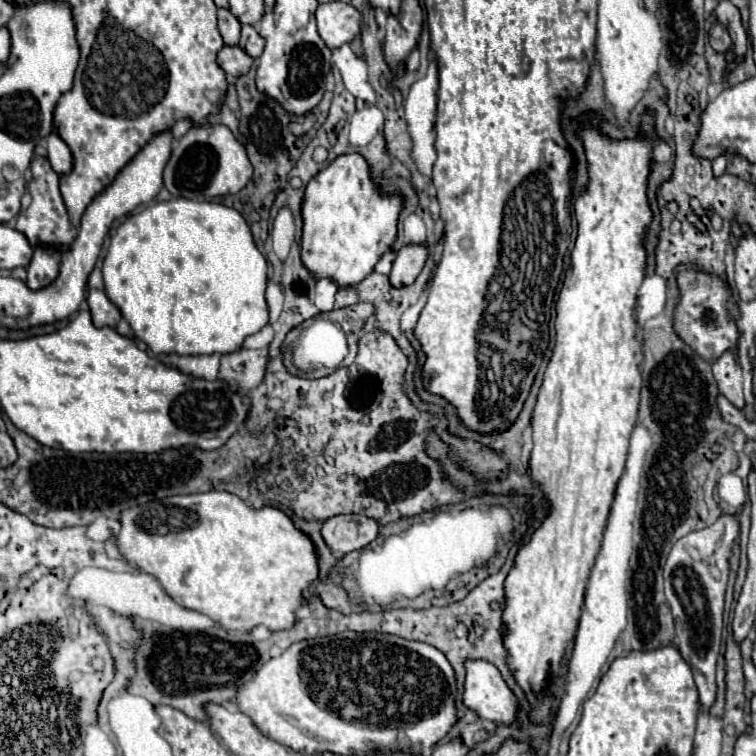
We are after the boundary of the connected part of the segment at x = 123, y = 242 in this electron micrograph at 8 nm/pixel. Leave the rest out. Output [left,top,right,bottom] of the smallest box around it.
[103,198,269,356]

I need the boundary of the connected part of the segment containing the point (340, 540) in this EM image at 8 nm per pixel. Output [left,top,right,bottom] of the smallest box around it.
[321,514,379,554]

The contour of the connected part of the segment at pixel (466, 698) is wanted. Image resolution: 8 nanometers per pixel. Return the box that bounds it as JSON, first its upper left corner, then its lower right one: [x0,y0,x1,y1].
[463,660,517,724]

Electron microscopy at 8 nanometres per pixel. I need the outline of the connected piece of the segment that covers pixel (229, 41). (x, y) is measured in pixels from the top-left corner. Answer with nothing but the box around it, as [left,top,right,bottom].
[219,8,241,46]

